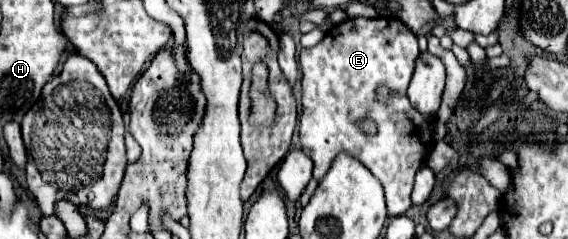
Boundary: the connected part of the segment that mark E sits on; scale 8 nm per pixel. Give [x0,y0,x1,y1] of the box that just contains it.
[298,17,434,217]

